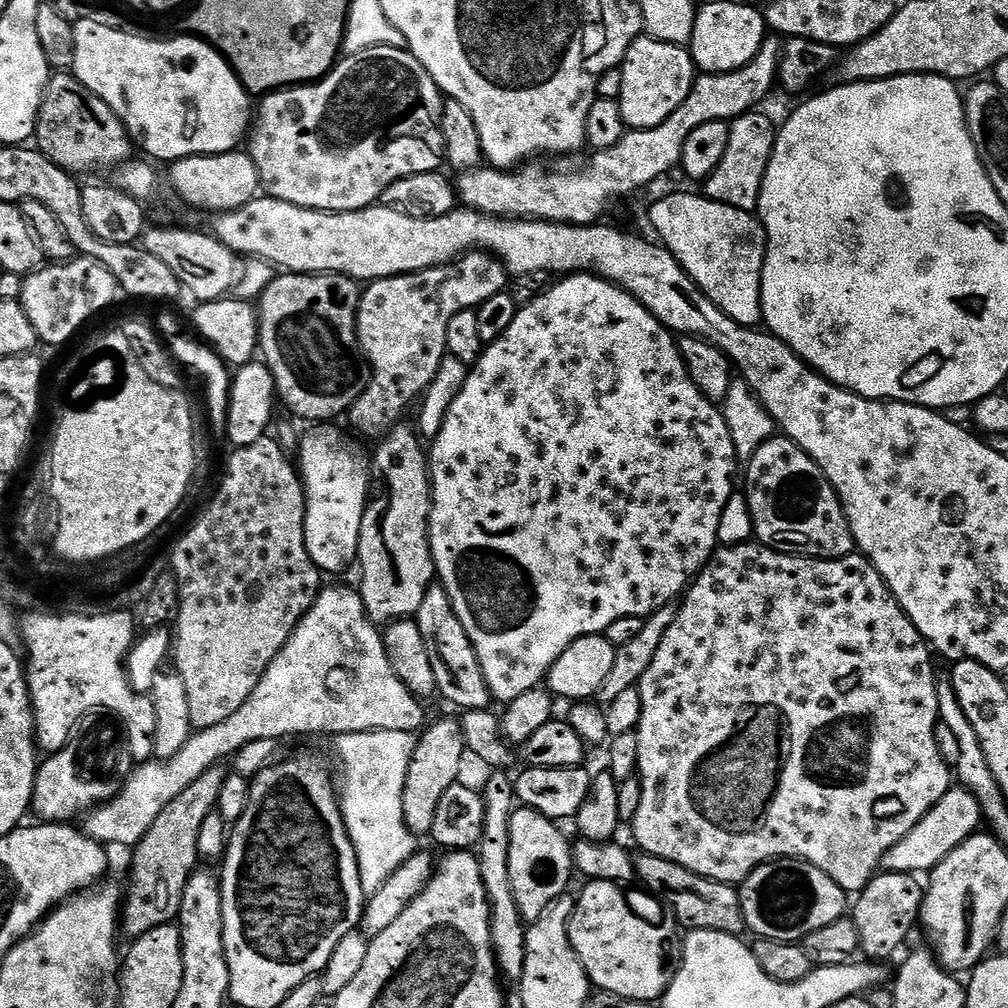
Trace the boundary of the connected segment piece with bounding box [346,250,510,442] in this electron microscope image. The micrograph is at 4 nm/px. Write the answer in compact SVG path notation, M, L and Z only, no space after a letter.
M474 251L465 252L462 256L457 256L451 264L439 264L433 268L427 268L421 272L407 272L401 276L391 276L385 280L373 280L361 291L360 294L360 309L356 312L356 336L360 339L360 351L363 359L366 361L367 376L364 388L360 392L360 397L353 402L351 408L346 413L346 420L352 423L351 431L357 437L369 436L372 442L379 441L381 438L388 435L393 428L401 423L400 420L404 416L404 411L411 406L415 405L417 401L423 397L427 392L430 382L434 378L434 374L438 374L438 366L444 361L448 347L446 346L446 326L450 326L450 318L454 318L454 314L459 312L467 312L475 310L480 307L482 302L486 302L486 298L494 298L494 294L505 291L509 287L508 280L510 281L510 273L499 260L490 252Z

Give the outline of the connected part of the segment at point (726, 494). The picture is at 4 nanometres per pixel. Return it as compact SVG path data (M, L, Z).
M572 274L567 278L560 278L549 292L536 296L528 305L521 307L516 313L514 322L510 322L510 330L502 334L494 343L487 345L481 351L480 357L468 370L468 377L450 410L444 419L442 430L435 440L431 441L428 457L428 474L432 485L432 511L428 517L428 540L432 544L432 563L436 565L436 576L439 583L444 585L446 594L478 654L478 662L482 666L482 674L486 678L486 686L490 690L493 701L507 706L514 702L514 698L522 698L526 690L534 690L541 687L547 681L548 671L558 662L558 658L578 638L583 636L601 635L609 626L610 622L618 622L618 618L630 618L631 616L649 617L656 609L673 603L689 587L690 581L703 569L712 553L718 547L718 518L722 518L722 510L726 510L726 502L734 495L732 488L732 471L738 467L736 451L734 450L734 438L730 438L730 430L724 421L723 411L717 405L711 404L708 397L703 396L698 386L690 378L688 367L680 357L680 346L677 337L669 332L663 324L658 322L624 288L604 280L601 276L591 274Z

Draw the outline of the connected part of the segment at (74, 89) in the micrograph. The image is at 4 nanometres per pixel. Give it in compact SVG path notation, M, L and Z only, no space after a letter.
M60 70L49 75L48 85L44 91L44 100L40 104L40 112L36 115L36 134L34 144L40 153L57 164L59 168L64 168L73 174L80 172L96 172L99 168L109 168L115 170L121 164L127 164L134 156L134 145L132 139L128 137L128 131L124 129L124 124L102 98L98 98L82 82L77 80L75 75L67 71Z

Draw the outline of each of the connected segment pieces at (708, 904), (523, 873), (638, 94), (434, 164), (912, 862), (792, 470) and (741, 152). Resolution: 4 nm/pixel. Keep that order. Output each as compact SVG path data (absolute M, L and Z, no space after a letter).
M640 852L635 862L636 880L671 909L677 925L684 927L685 924L688 930L714 930L731 936L740 936L745 931L740 893L733 885L708 880L649 852Z
M520 806L510 818L510 886L514 894L514 902L520 908L520 919L524 922L536 920L547 908L569 891L568 883L574 877L572 847L570 840L560 833L561 825L555 820L546 818L534 810Z
M644 34L632 43L630 50L624 55L620 73L622 90L619 102L622 118L629 129L635 130L653 128L666 122L666 118L670 118L670 114L674 114L674 110L678 110L678 106L686 102L692 84L696 81L698 69L687 47L653 40L651 36Z
M374 46L353 56L344 56L323 80L269 92L261 100L264 101L261 102L260 108L258 104L258 111L250 128L252 145L247 145L246 151L252 157L258 172L263 195L270 196L273 200L290 202L299 208L313 208L319 212L361 212L363 208L373 207L379 201L380 195L394 182L402 178L410 178L414 174L435 172L441 167L440 117L446 100L434 78L430 78L426 66L422 66L422 62L418 62L418 58L414 58L414 54L409 52L407 47Z
M953 786L921 818L918 826L914 826L914 830L910 830L910 834L906 834L906 838L902 838L902 842L898 842L894 846L890 846L890 850L886 850L880 868L886 872L931 873L932 869L938 867L959 844L966 842L971 836L977 835L979 828L976 827L979 824L982 824L982 813L978 798L974 798L974 794L963 786Z
M787 438L767 440L766 443L756 451L754 458L747 461L746 468L748 468L748 489L746 489L746 495L748 497L748 505L750 506L750 514L752 515L752 530L755 539L759 541L759 543L764 544L767 548L773 548L775 552L785 552L791 556L811 556L817 560L837 560L840 556L853 555L854 541L852 539L852 531L848 525L844 507L840 504L838 494L833 490L832 483L824 476L823 470L820 469L797 444Z
M764 110L747 112L728 124L726 154L722 154L722 162L718 162L718 166L702 184L703 195L708 199L750 213L755 213L760 207L762 182L766 178L778 131L777 125L772 125L771 118L760 111Z

